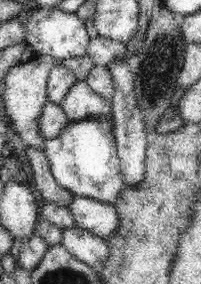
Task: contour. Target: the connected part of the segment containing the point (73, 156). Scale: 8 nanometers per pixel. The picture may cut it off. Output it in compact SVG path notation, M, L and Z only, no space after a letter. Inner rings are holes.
M94 116L70 123L58 137L45 141L43 152L50 163L56 183L75 196L92 198L113 204L124 186L121 162L114 140L113 122L108 118Z

